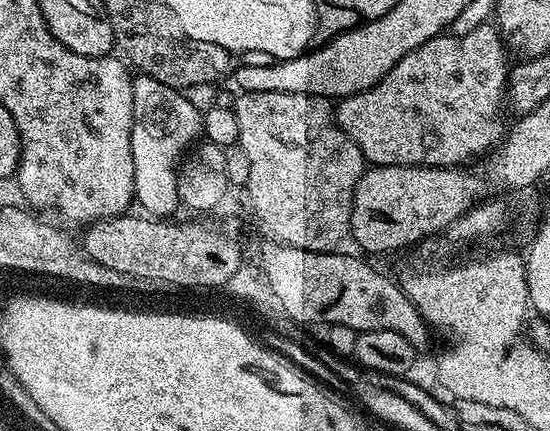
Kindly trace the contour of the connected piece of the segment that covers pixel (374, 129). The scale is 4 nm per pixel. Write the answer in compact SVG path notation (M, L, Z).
M491 24L474 28L473 32L465 35L455 35L450 32L438 34L436 38L425 40L425 44L413 48L413 52L401 56L401 60L397 60L397 64L393 64L393 68L389 68L389 72L385 72L385 76L381 76L381 80L377 84L342 99L334 107L335 122L349 136L349 140L353 140L353 144L357 144L357 148L361 148L363 157L371 166L462 166L472 160L482 159L503 141L505 133L503 118L499 113L502 112L503 106L505 110L505 99L509 94L507 54L509 55L509 50L502 34Z

